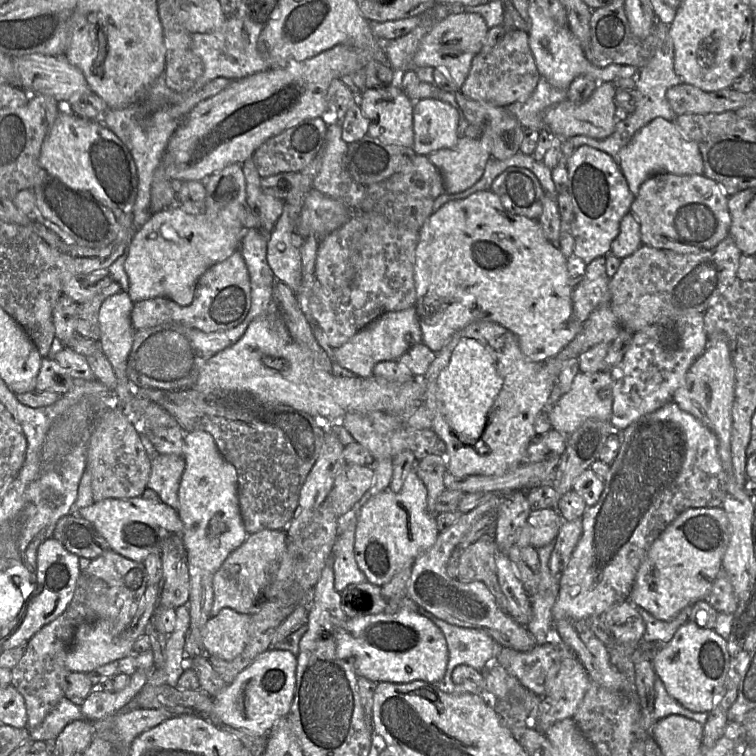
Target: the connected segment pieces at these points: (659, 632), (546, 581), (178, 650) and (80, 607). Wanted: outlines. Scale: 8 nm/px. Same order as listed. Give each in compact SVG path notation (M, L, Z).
M693 604L685 607L669 621L659 620L643 608L636 607L646 625L642 641L659 641L662 644L668 644L677 630L688 621Z
M556 539L536 549L540 563L540 582L536 593L530 595L533 618L526 628L533 635L537 645L550 643L558 638L552 608L559 594L561 575L552 574L549 566L555 541Z
M187 604L176 609L174 630L167 637L166 663L162 669L154 669L148 683L153 686L168 685L177 687L184 669L188 668L183 659L185 634L190 625L190 613Z
M112 550L92 559L84 568L68 608L27 642L25 653L11 669L12 685L25 699L27 727L30 730L40 726L65 697L63 683L70 672L65 667L65 660L77 628L85 622L100 621L106 623L114 633L123 632L131 622L146 587L147 572L144 564Z

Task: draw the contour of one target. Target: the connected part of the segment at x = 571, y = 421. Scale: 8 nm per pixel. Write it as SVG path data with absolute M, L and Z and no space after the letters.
M609 371L578 373L570 391L562 395L551 408L546 409L553 428L568 438L588 419L611 421L614 403L613 386Z

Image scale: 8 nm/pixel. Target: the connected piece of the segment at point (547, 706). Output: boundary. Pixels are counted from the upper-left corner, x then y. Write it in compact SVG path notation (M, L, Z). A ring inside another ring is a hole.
M577 657L563 660L556 675L546 682L535 728L544 734L556 722L573 718L590 683L585 667Z

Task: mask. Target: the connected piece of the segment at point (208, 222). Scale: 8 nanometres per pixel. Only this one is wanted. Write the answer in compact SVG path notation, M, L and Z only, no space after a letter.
M231 164L203 182L206 191L206 210L202 214L187 213L173 205L152 214L134 234L128 244L124 268L129 279L128 295L132 302L166 297L180 306L191 304L198 279L213 265L239 251L242 242L242 212L247 207L246 182L241 164Z

